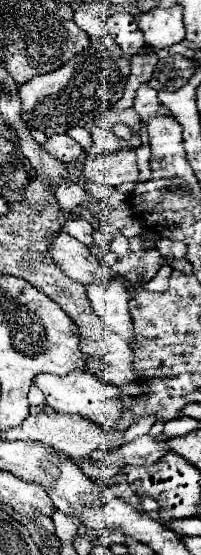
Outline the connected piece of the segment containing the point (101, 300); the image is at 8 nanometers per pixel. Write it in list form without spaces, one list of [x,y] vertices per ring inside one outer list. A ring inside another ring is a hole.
[[[117,277],[107,284],[100,282],[86,284],[86,294],[88,294],[88,300],[92,302],[94,312],[104,320],[104,324],[116,334],[120,334],[132,346],[134,332],[132,332],[132,320],[128,314],[130,292],[123,279]]]

